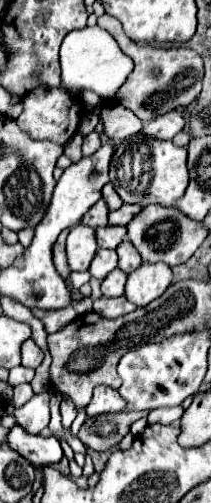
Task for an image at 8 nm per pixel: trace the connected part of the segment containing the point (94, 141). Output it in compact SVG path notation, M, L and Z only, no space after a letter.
M92 131L92 133L88 133L86 137L84 137L84 145L82 145L82 153L84 155L92 155L98 147L102 145L102 141L100 141L100 135L96 133L96 131Z

